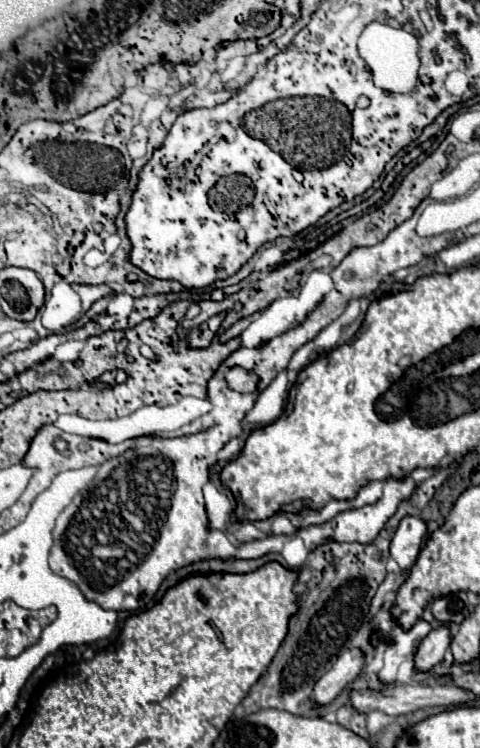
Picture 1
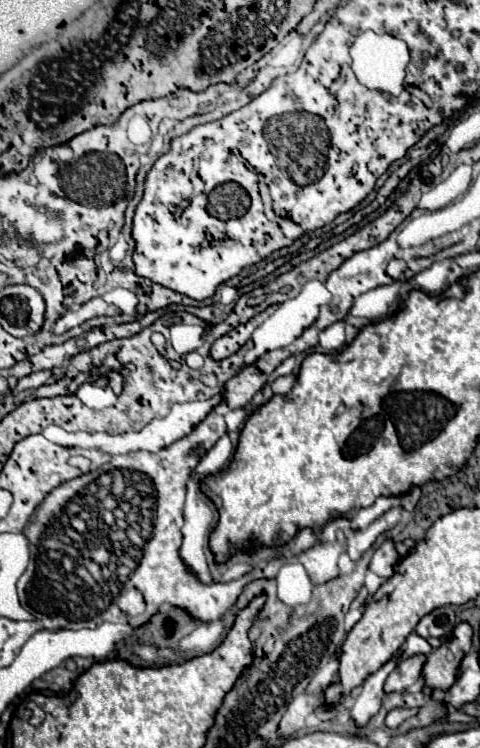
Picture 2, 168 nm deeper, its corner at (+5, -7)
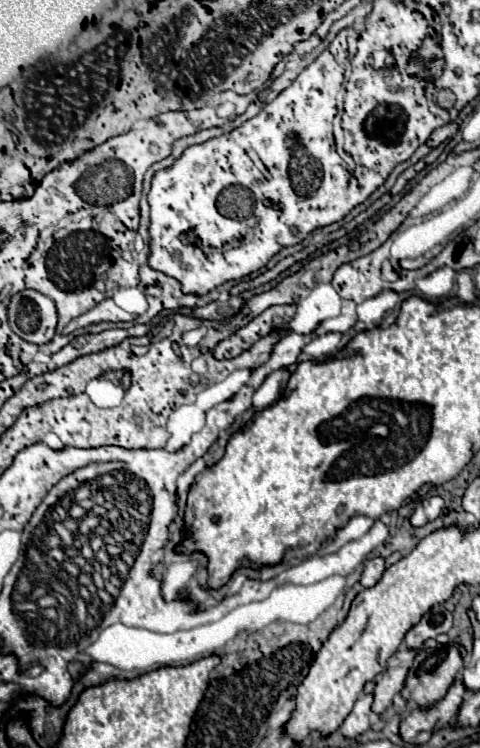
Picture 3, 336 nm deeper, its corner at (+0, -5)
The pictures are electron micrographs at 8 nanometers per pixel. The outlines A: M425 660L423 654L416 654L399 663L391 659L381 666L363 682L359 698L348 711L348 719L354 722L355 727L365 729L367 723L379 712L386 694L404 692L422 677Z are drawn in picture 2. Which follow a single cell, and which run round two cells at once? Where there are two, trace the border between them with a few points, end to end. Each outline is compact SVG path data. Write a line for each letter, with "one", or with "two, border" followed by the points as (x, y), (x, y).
A: two, border (397, 662), (384, 679), (382, 689), (385, 694)

